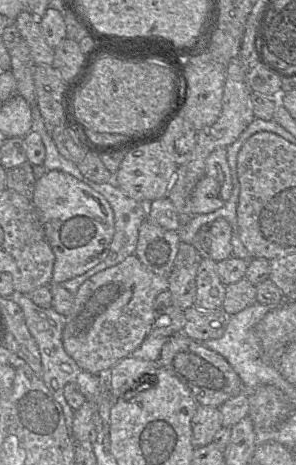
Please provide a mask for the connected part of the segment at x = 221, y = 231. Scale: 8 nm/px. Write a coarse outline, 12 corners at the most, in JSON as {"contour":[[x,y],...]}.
{"contour":[[223,218],[200,228],[191,245],[203,259],[232,257],[232,228]]}

